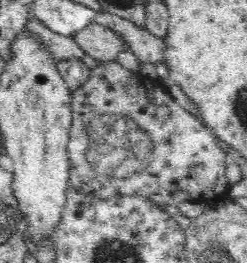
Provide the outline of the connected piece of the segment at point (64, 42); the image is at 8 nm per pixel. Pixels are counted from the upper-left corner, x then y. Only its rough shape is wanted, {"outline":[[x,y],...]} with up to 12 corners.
{"outline":[[30,18],[24,32],[42,40],[58,60],[80,60],[74,38],[60,36],[42,20]]}

